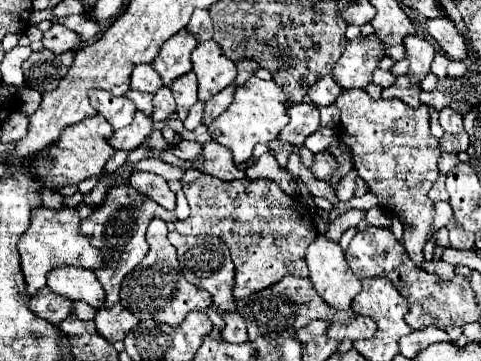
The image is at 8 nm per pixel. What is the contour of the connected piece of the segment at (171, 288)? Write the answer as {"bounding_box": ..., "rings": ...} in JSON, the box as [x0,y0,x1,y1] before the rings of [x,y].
{"bounding_box":[120,219,212,325],"rings":[[[152,219],[148,233],[146,233],[150,251],[144,257],[144,261],[124,277],[122,289],[120,289],[120,303],[130,309],[136,317],[154,319],[166,325],[180,325],[190,311],[206,311],[212,307],[212,297],[204,289],[196,289],[192,283],[188,283],[182,275],[182,269],[178,265],[176,249],[168,241],[168,229],[162,219]]]}

